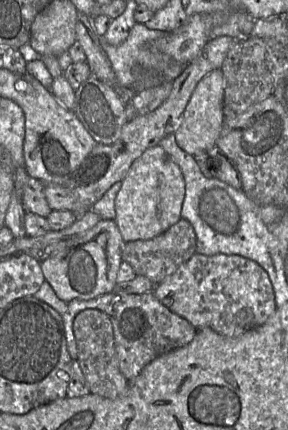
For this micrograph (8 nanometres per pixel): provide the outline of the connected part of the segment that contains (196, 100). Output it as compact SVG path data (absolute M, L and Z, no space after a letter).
M220 69L213 70L198 83L174 133L178 146L184 152L194 156L216 147L223 132L224 94L225 80Z

